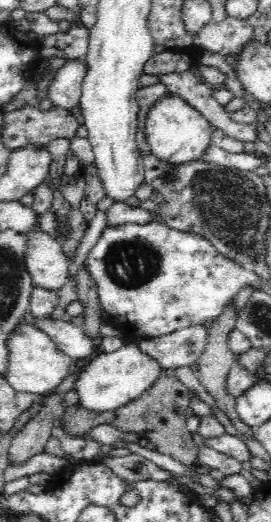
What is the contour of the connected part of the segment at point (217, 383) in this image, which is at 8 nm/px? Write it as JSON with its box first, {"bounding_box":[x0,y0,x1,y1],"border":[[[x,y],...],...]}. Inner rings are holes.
{"bounding_box":[196,301,255,438],"border":[[[230,301],[219,316],[212,321],[212,325],[208,328],[209,333],[206,348],[204,348],[204,352],[202,352],[202,356],[197,362],[198,374],[196,376],[200,381],[200,384],[213,396],[218,409],[228,416],[228,419],[230,419],[232,425],[236,427],[238,433],[244,434],[244,436],[248,438],[255,438],[255,432],[253,432],[255,428],[248,426],[248,424],[245,424],[240,420],[235,407],[236,399],[233,396],[230,396],[230,393],[226,388],[226,379],[236,356],[230,350],[227,340],[229,332],[235,328],[237,314],[238,311],[236,311],[234,303]]]}

